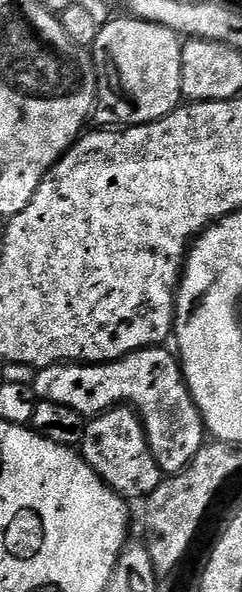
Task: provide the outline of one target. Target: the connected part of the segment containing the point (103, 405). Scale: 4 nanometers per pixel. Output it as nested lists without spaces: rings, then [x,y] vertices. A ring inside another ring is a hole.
[[[166,346],[141,348],[107,364],[53,364],[35,371],[32,387],[39,400],[60,402],[60,406],[68,406],[87,418],[100,416],[112,407],[110,392],[126,392],[125,403],[133,406],[142,417],[142,424],[146,427],[146,437],[156,462],[162,467],[163,473],[177,474],[183,472],[194,461],[202,445],[207,443],[208,429],[188,390],[180,361],[177,355],[171,349],[169,352],[168,349],[169,347]]]

